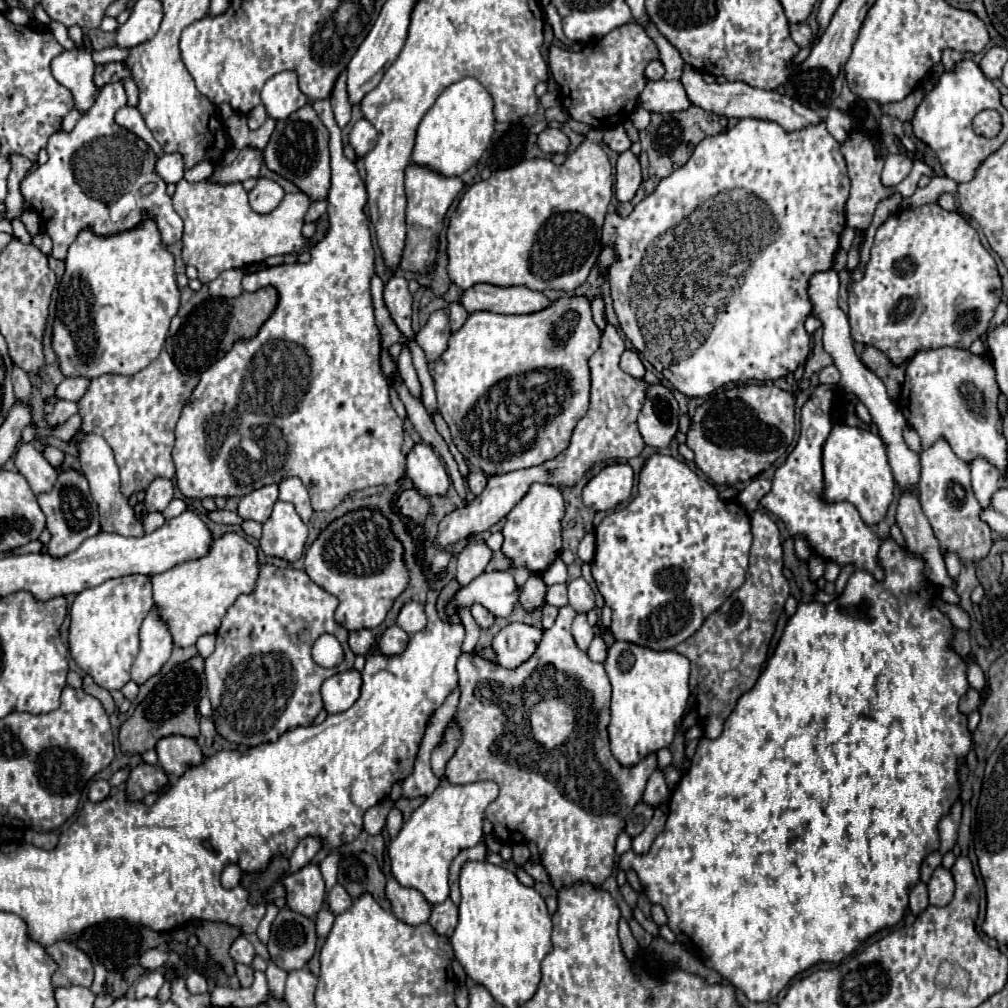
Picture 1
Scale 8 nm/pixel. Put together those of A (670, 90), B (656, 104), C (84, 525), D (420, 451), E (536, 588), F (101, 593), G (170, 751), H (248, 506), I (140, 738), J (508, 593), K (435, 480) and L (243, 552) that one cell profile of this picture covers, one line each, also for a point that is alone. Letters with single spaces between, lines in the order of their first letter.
A B
C
D K
E
F
G
H
I
J
L

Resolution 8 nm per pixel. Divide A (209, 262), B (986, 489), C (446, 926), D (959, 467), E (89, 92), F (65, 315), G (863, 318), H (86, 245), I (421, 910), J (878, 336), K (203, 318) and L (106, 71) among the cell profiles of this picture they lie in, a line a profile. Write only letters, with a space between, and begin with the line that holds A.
A
B
C
D
E
F H
G J
I
K
L

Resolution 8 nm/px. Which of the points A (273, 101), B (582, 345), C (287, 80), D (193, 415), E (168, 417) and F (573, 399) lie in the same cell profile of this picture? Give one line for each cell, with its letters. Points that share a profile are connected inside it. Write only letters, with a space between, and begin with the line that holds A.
A C
B F
D
E

